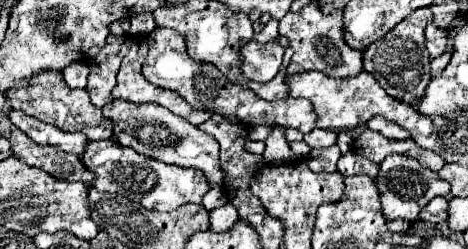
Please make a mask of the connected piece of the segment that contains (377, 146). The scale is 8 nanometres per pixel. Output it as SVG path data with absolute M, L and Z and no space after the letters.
M365 130L363 134L359 134L359 138L353 144L353 150L357 154L363 154L365 158L369 158L375 164L381 164L385 160L385 156L389 156L389 154L411 156L411 158L423 162L423 166L427 166L431 170L439 170L445 164L443 158L439 158L437 154L433 154L429 150L419 148L413 140L389 140L373 130Z

